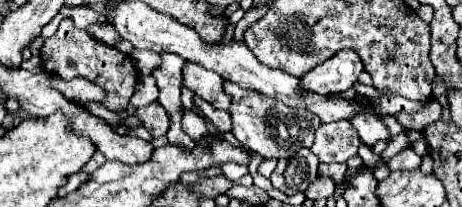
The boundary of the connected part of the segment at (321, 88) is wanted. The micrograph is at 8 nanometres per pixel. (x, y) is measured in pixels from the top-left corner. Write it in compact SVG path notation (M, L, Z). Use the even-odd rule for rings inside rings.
M341 49L337 55L303 75L301 83L303 89L317 91L319 95L337 93L349 89L357 81L361 71L363 61L359 59L359 55L353 49Z

